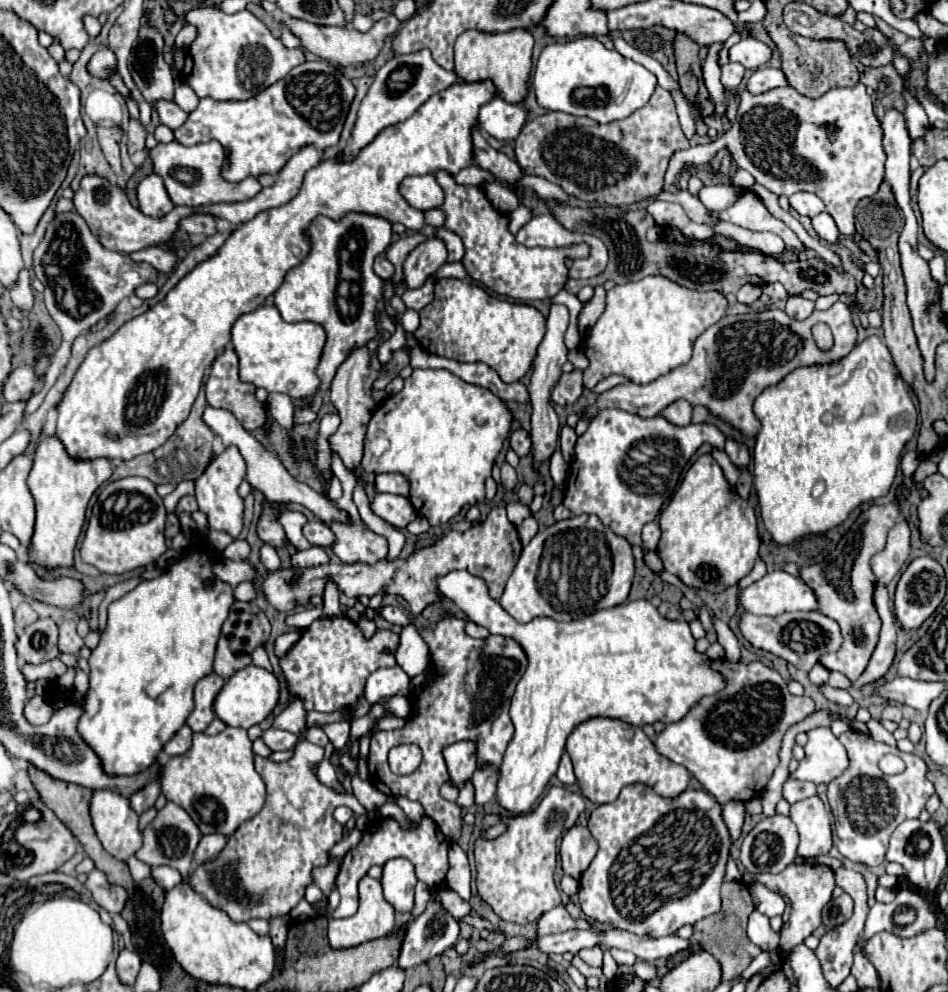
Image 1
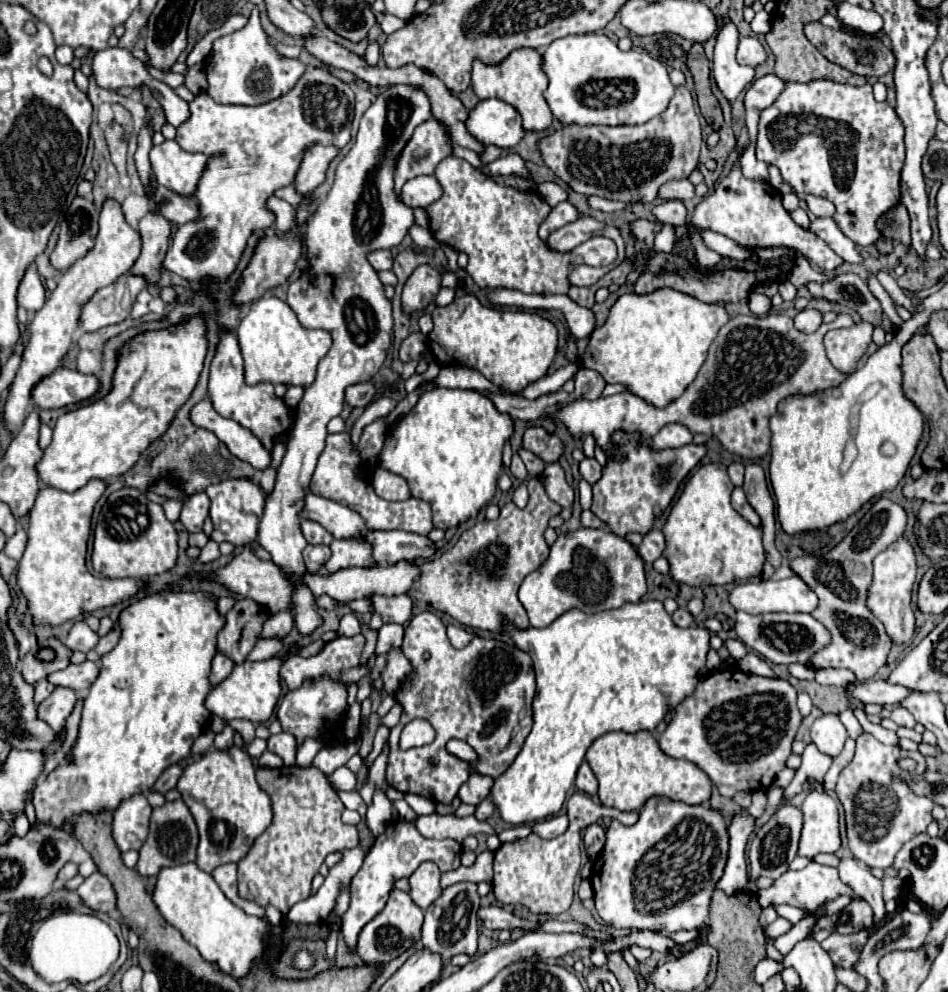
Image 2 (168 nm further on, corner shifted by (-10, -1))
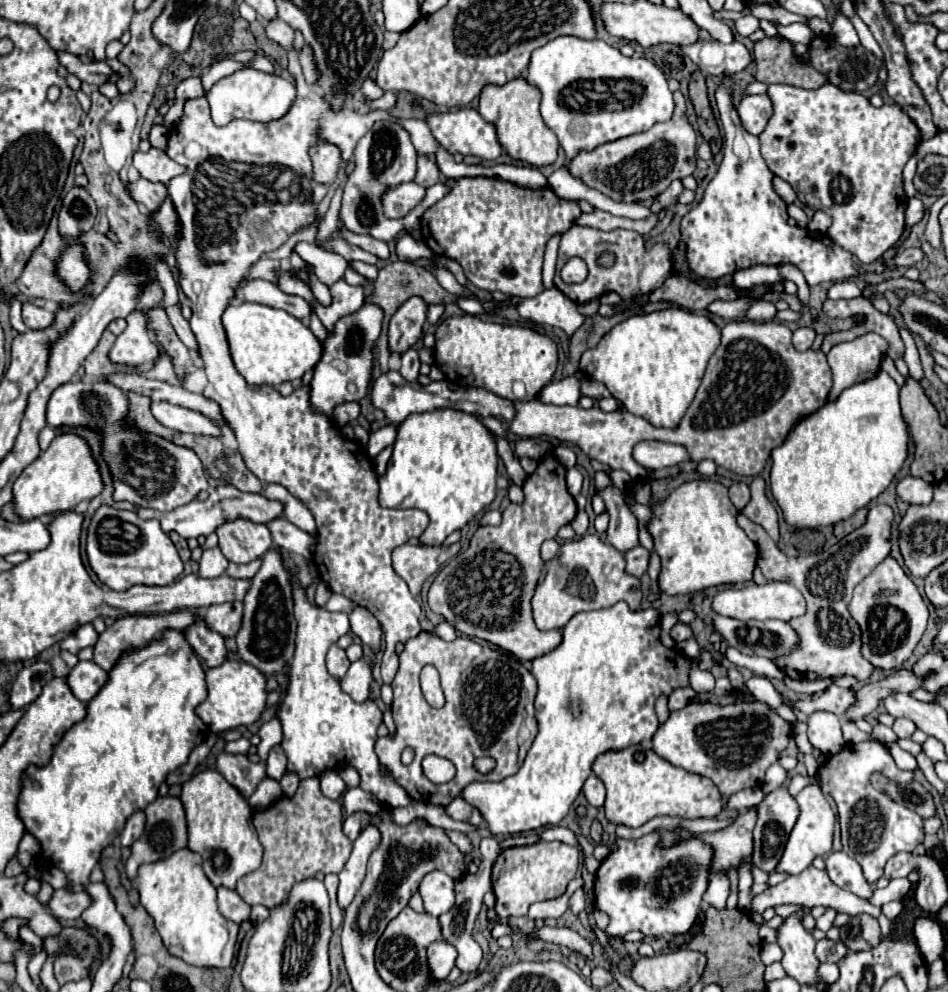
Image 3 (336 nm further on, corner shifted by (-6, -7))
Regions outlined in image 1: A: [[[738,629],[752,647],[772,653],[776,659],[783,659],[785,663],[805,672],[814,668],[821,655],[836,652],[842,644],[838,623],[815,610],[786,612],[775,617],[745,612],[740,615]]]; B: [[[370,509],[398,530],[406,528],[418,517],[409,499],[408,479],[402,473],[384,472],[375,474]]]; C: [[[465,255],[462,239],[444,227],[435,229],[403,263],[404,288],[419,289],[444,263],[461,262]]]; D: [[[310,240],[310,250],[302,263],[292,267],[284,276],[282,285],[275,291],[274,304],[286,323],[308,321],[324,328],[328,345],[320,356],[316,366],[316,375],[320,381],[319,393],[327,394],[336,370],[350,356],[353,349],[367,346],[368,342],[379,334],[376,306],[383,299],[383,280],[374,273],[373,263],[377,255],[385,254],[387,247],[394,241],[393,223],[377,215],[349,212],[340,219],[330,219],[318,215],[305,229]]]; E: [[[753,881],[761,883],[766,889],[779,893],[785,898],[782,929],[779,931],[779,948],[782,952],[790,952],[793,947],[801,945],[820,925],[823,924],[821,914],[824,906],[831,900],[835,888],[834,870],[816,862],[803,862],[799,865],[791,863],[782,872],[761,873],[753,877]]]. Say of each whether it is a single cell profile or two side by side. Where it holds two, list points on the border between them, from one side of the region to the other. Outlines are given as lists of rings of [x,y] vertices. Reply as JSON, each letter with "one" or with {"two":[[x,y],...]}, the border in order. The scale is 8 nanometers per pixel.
{"A":"one","B":{"two":[[374,494],[393,493],[407,495]]},"C":{"two":[[434,234],[441,240],[446,249],[447,261]]},"D":"one","E":"one"}

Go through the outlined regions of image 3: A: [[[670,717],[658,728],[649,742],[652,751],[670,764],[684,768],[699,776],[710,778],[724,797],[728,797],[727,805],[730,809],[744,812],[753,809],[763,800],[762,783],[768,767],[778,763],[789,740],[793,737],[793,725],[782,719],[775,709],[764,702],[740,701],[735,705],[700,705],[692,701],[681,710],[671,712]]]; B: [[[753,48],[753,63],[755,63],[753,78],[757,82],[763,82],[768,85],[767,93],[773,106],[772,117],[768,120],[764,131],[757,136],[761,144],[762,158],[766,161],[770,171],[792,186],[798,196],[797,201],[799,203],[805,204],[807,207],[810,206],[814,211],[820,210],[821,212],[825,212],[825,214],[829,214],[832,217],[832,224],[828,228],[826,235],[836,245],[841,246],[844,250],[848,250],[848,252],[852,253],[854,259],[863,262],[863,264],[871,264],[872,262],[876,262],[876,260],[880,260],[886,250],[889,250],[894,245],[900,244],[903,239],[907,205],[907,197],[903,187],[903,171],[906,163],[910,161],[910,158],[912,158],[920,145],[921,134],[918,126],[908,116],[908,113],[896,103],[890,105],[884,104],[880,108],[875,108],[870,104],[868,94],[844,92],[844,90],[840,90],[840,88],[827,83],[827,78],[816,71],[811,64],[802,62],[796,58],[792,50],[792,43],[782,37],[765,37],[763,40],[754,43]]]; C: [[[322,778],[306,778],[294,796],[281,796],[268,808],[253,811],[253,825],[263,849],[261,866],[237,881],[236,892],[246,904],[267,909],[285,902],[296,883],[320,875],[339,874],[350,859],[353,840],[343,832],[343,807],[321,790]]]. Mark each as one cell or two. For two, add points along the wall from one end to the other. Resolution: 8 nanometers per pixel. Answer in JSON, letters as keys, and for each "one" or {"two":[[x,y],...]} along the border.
{"A":{"two":[[760,787],[739,789],[728,797]]},"B":{"two":[[827,83],[823,83],[815,88],[798,87],[781,82],[773,82],[768,85]]},"C":"one"}

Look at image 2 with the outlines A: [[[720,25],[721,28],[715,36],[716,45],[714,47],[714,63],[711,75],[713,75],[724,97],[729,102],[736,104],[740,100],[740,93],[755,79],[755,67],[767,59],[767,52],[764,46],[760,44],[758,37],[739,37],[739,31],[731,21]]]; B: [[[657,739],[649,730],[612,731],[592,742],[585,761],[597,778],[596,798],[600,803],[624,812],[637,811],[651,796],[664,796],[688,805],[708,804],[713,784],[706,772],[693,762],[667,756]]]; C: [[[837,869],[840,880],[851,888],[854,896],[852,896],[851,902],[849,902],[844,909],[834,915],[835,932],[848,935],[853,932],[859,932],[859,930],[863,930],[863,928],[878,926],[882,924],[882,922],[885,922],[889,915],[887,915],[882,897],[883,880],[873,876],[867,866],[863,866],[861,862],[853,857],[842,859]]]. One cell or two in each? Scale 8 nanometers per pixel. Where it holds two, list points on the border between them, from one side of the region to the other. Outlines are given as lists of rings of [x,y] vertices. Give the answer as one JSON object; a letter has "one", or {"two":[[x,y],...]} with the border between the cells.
{"A":{"two":[[739,37],[735,55],[736,60],[741,64],[754,67]]},"B":"one","C":{"two":[[854,896],[860,897],[871,907],[872,923],[874,925]]}}

